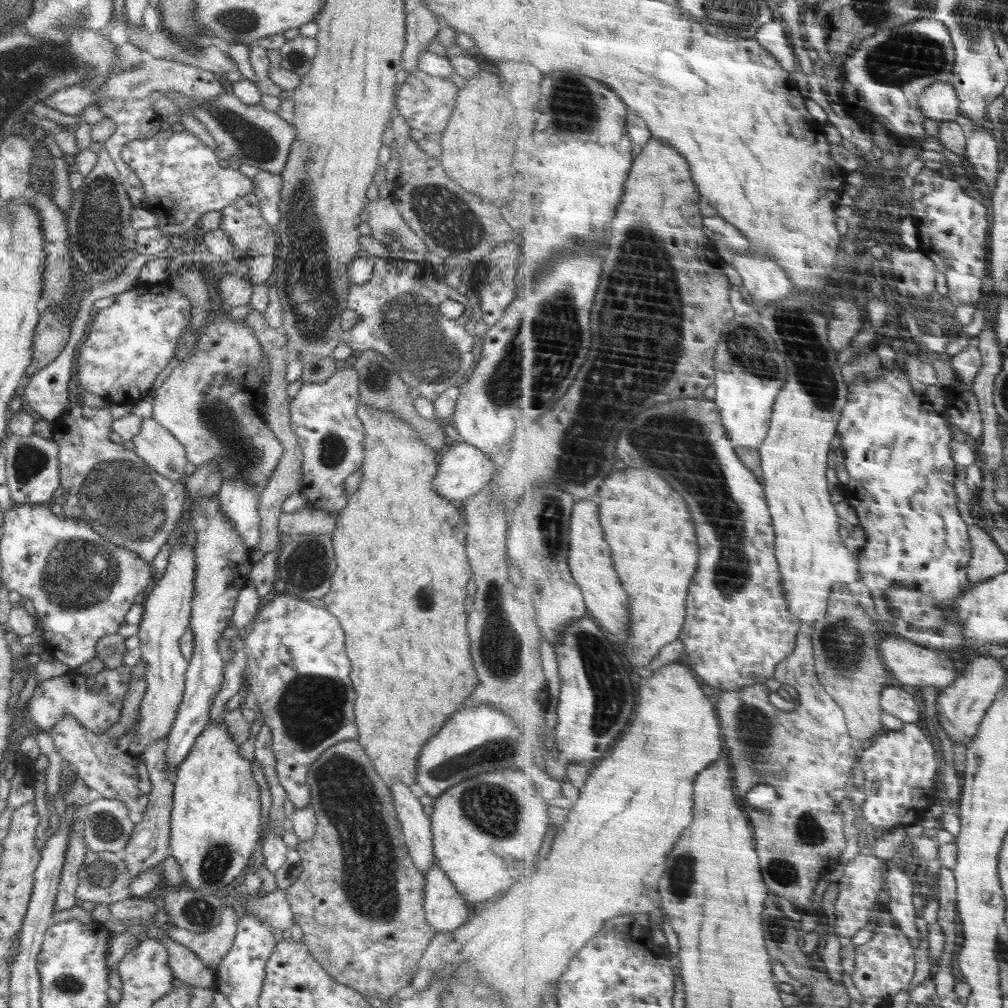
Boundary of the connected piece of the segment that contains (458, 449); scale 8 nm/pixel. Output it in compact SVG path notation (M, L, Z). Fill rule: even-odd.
M459 440L449 443L438 457L438 472L432 479L432 488L436 494L446 498L448 502L467 501L473 495L481 492L485 486L492 480L497 463L493 462L479 448Z

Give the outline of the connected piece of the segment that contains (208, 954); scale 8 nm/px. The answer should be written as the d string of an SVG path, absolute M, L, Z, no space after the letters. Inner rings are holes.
M226 905L218 926L207 933L198 934L186 928L171 927L166 923L162 924L162 929L165 929L165 934L170 939L192 950L206 968L217 969L234 943L237 924L236 910Z

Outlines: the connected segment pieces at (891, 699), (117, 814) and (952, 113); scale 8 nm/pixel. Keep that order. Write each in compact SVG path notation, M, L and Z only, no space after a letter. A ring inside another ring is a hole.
M893 682L883 692L882 702L886 711L907 723L916 723L923 717L924 705L920 698L902 688L902 684Z
M108 798L89 801L78 816L87 848L94 852L122 854L135 827L122 802Z
M952 81L939 82L927 88L919 96L919 106L927 119L940 123L960 120L961 98Z

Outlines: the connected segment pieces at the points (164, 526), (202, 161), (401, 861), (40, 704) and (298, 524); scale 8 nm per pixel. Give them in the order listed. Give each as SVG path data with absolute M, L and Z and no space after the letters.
M111 404L103 407L76 405L68 407L55 419L51 437L59 446L60 483L64 489L64 518L83 520L100 537L112 544L136 551L137 555L152 564L152 560L171 534L175 534L178 523L183 520L188 505L187 490L183 480L172 481L158 475L146 462L143 462L133 450L126 449L120 443L114 443L108 434L113 423L108 409Z
M159 131L158 134L144 139L131 140L121 150L122 160L136 173L143 186L144 200L141 207L149 209L158 220L157 230L166 236L179 236L183 232L190 234L198 227L203 214L222 210L235 200L254 192L252 179L225 164L222 152L204 145L192 133L182 131Z
M351 739L337 743L334 747L324 751L314 764L311 764L307 774L307 783L311 792L311 805L317 816L317 825L314 836L308 842L298 843L299 855L301 858L301 871L294 884L286 889L286 896L291 906L291 911L295 922L302 930L303 944L310 949L310 955L316 959L316 963L322 966L322 969L339 984L344 984L363 995L372 996L383 1000L388 1000L407 985L411 984L416 973L420 968L420 960L422 954L427 951L430 940L435 936L435 928L428 922L423 907L424 892L423 888L426 884L424 874L413 863L409 855L404 835L402 834L400 821L397 819L396 809L389 786L382 780L382 777L376 772L370 757L365 753L364 748Z
M121 665L118 668L104 668L94 675L83 675L72 671L58 677L39 682L32 697L25 704L23 715L40 731L49 732L63 714L73 716L84 728L95 735L104 734L120 718L122 701L131 682L131 668Z
M307 506L296 513L280 513L279 530L283 540L298 534L331 535L335 530L335 520L331 516Z

